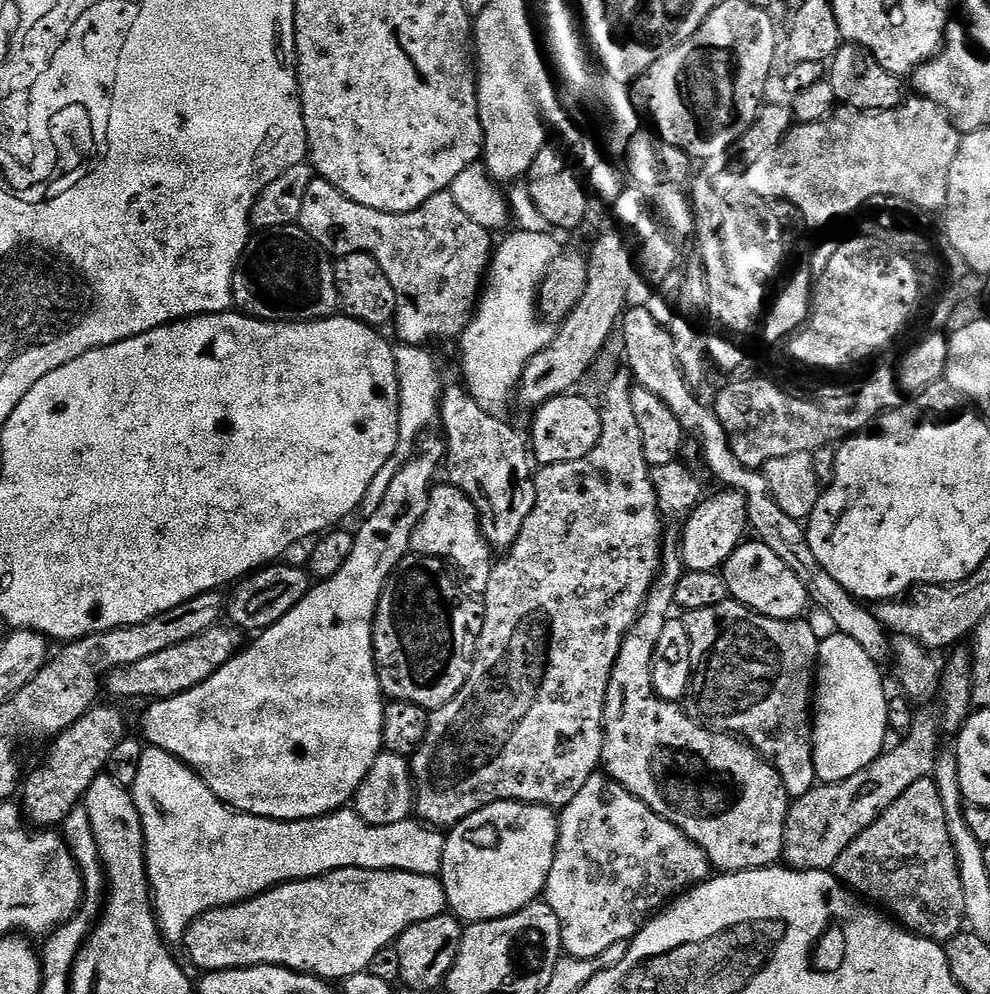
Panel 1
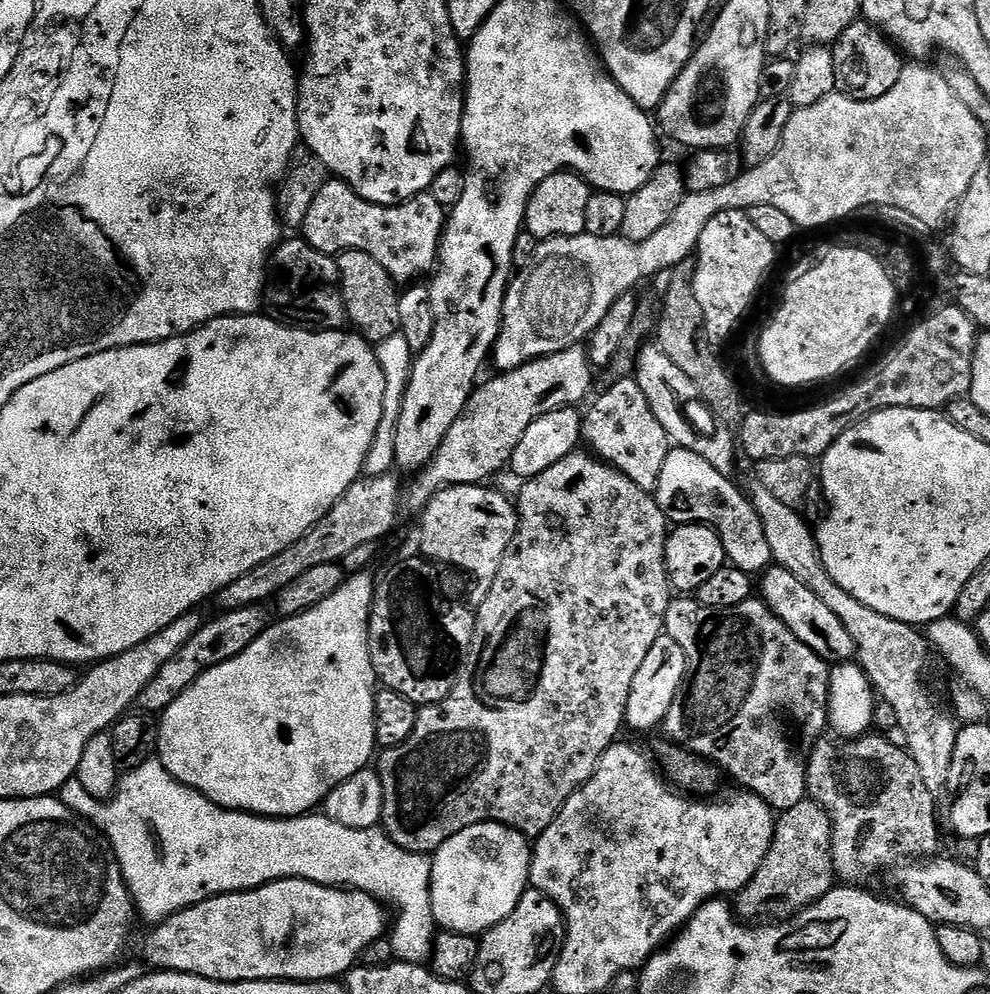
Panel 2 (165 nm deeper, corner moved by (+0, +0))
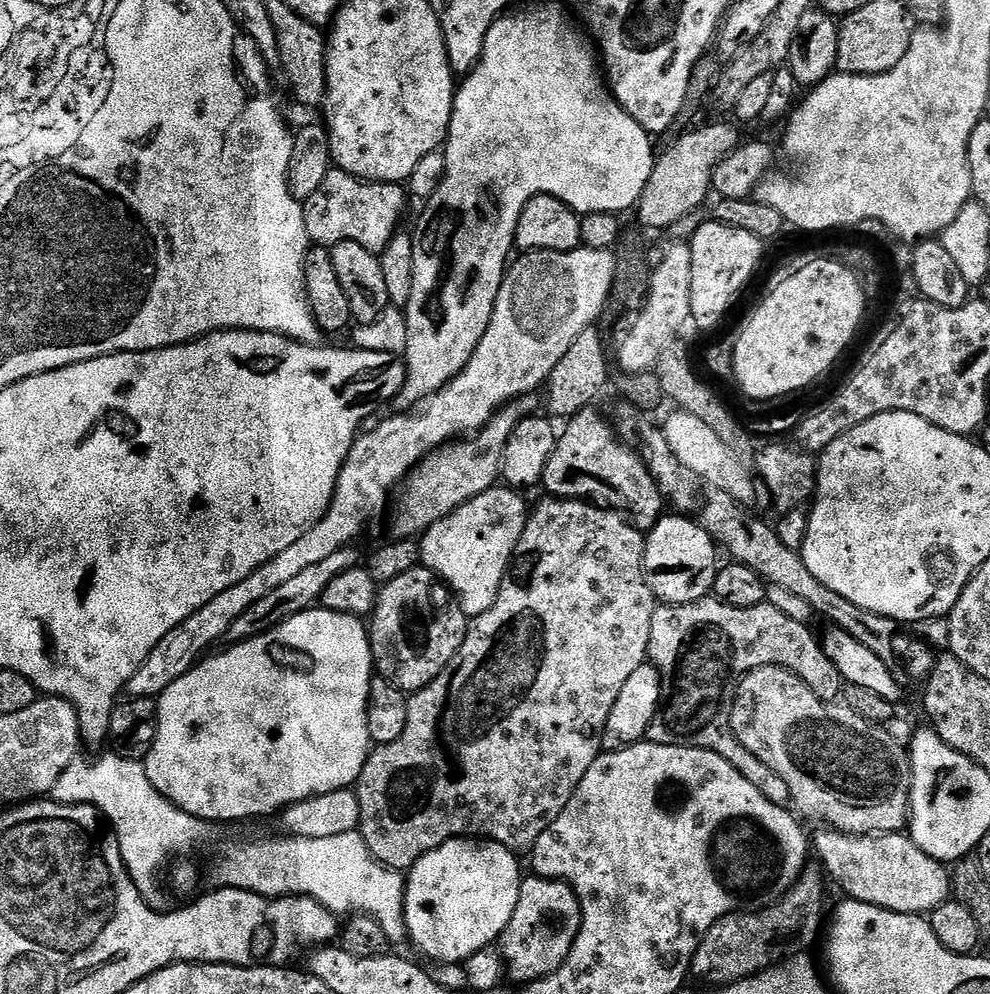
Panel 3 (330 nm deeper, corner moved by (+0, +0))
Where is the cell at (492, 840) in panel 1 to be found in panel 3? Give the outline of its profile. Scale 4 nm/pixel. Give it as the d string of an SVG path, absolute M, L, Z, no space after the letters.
M483 838L448 840L442 846L422 854L418 858L418 862L413 864L407 873L404 885L404 924L408 927L408 940L410 944L413 944L428 960L437 960L440 964L456 964L456 966L463 965L464 961L468 960L478 950L495 945L499 941L501 934L506 930L506 926L518 906L522 875L520 876L520 864L516 860L519 860L517 853L511 852L506 846L495 844L493 840Z

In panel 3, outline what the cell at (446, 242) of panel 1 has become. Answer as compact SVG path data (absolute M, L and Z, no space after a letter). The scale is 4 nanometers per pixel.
M338 167L328 169L326 178L318 185L318 190L310 194L308 200L303 201L306 234L313 245L331 250L338 242L358 242L358 246L366 246L366 250L381 253L384 247L394 238L394 234L401 227L400 219L404 216L410 196L400 184L379 184L377 180L359 180L346 170Z

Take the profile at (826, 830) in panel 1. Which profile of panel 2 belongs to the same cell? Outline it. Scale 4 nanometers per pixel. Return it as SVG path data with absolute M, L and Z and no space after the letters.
M806 798L798 806L779 813L770 850L762 858L758 874L735 897L734 908L748 922L759 921L759 916L765 916L763 919L768 922L790 920L831 892L837 880L832 857L832 820L821 804Z

